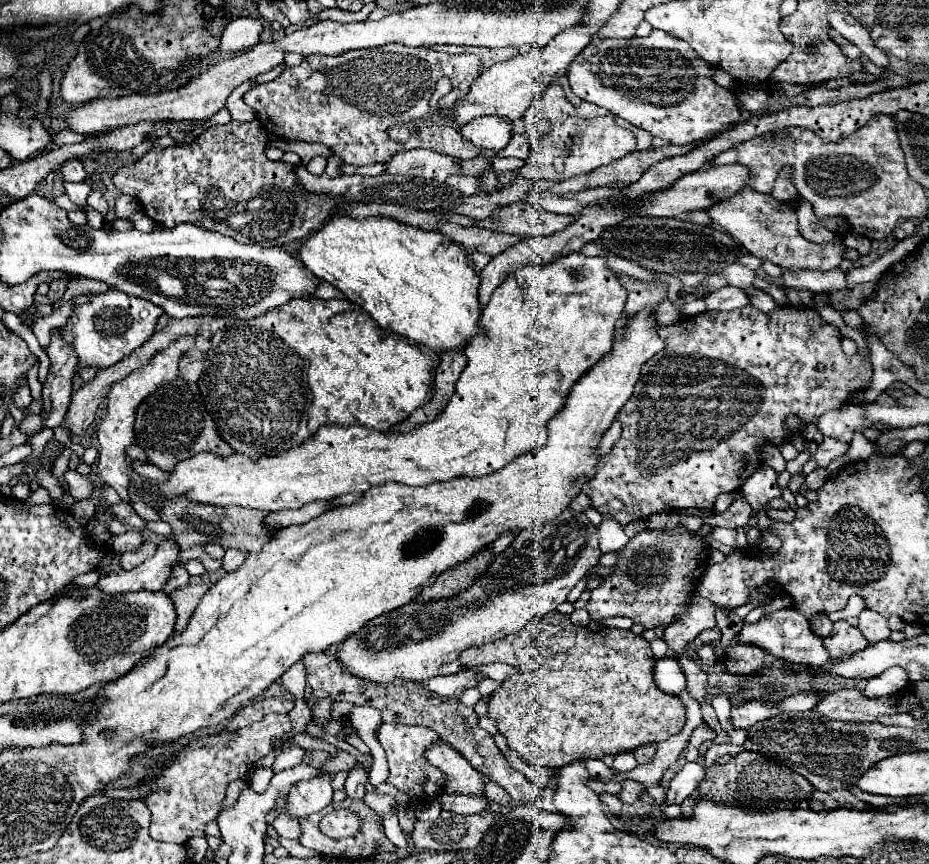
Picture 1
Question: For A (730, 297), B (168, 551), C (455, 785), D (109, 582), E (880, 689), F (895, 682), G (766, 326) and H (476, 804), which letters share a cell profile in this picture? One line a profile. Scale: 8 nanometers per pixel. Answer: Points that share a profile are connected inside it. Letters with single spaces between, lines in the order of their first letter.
A
B D
C
E F
G
H

